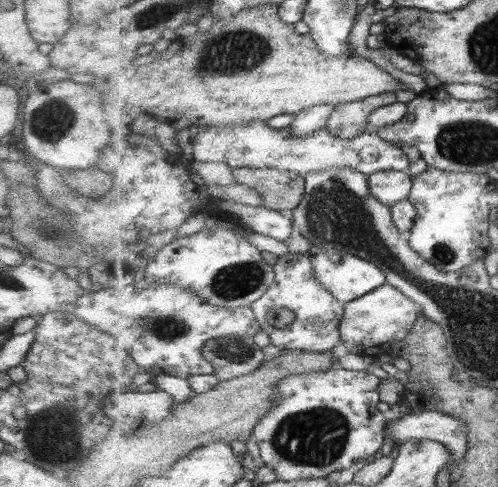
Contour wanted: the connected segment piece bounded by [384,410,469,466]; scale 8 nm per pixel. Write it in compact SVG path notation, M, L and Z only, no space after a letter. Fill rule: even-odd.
M423 410L409 414L389 426L386 434L395 438L395 447L409 440L433 440L445 444L453 452L453 466L466 458L468 452L469 425L461 418L452 418L443 412Z

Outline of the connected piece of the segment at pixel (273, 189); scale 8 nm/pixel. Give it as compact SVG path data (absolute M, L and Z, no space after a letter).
M234 168L236 183L254 188L263 195L265 206L284 212L295 210L306 193L306 178L275 168Z

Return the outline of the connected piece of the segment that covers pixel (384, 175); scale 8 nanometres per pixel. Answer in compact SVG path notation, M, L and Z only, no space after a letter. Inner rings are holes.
M383 171L369 175L371 193L391 206L408 199L414 178L408 172Z

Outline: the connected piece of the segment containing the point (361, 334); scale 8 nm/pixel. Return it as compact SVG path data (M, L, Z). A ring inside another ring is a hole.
M384 284L375 292L345 303L345 316L339 324L341 342L351 353L361 352L361 348L371 348L387 342L399 342L409 336L421 315L421 305L391 284Z

